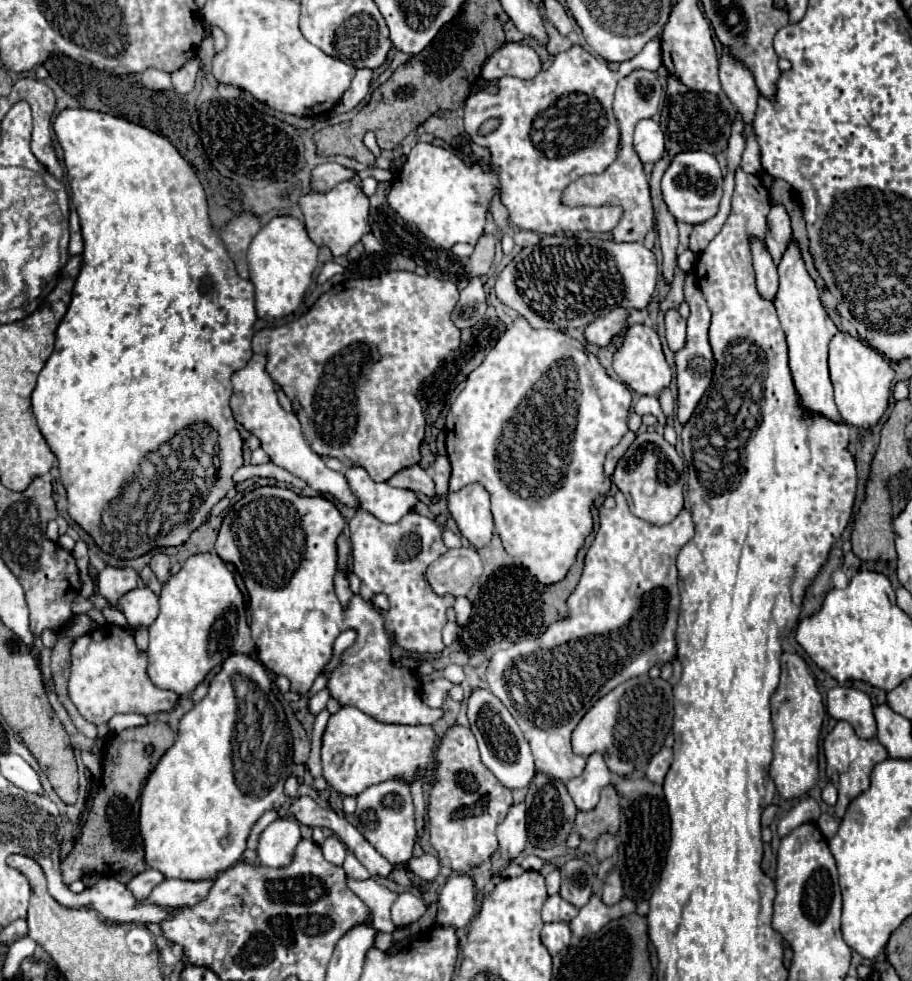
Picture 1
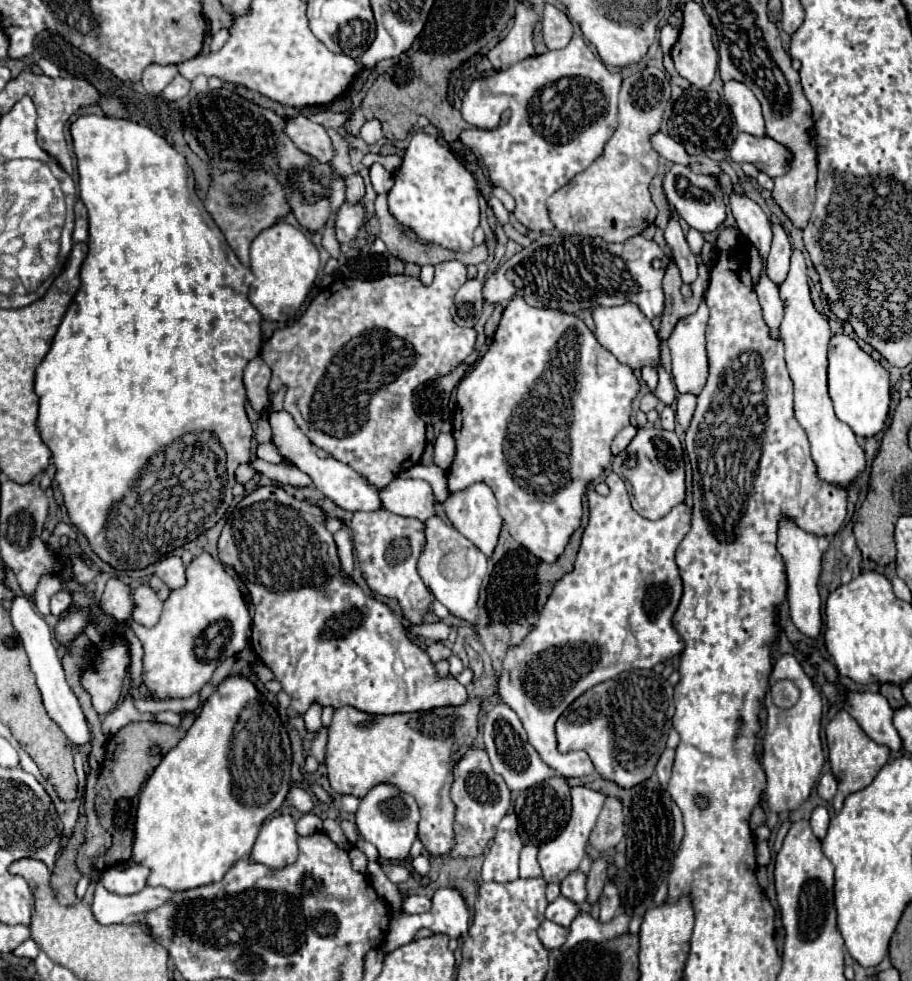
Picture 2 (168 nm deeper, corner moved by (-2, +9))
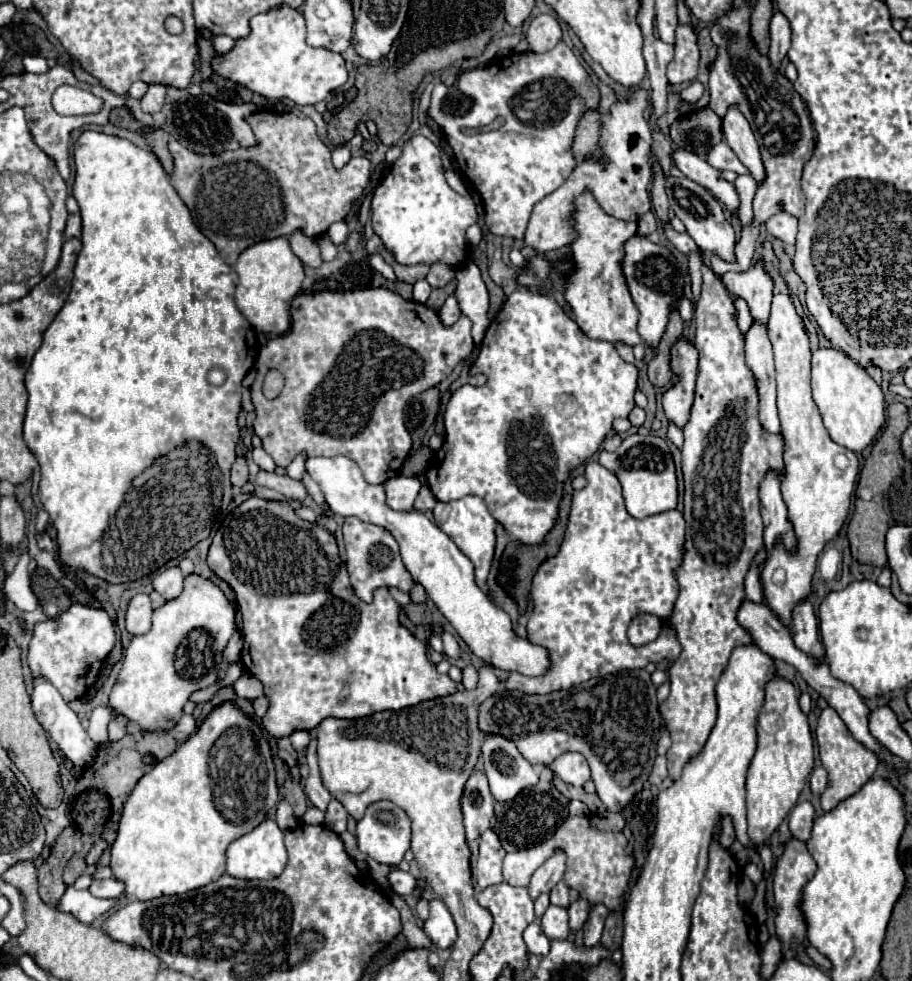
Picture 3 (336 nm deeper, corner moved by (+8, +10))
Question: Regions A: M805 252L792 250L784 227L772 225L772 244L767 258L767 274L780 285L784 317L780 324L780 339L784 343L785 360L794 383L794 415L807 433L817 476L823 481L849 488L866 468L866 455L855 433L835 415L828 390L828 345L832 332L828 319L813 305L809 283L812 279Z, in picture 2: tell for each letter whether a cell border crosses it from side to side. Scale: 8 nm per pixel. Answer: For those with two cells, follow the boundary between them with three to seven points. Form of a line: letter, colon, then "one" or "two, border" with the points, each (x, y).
A: two, border (792, 250), (789, 255), (787, 274), (780, 283), (780, 286)

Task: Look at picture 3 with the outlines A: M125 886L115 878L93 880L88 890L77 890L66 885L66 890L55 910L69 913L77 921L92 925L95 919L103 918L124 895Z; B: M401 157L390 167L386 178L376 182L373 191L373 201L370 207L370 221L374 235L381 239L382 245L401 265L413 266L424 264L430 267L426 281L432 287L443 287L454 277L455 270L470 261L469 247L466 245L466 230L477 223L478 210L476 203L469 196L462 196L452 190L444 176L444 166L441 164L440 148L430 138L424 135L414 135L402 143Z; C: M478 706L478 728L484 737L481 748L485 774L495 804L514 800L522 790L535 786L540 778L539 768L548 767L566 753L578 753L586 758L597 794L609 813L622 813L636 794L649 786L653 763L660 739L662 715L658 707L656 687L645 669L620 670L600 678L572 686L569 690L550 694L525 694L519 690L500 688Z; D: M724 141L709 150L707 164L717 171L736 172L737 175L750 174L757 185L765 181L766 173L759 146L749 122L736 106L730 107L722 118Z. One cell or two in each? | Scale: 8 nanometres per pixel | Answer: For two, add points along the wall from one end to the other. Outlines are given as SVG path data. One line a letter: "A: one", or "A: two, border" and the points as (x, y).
A: two, border (88, 888), (97, 897), (114, 898), (116, 900)
B: two, border (430, 267), (434, 263), (439, 262), (449, 265), (454, 270)
C: two, border (485, 736), (498, 734), (509, 738), (521, 755), (538, 768)
D: two, border (723, 141), (736, 157), (748, 173)

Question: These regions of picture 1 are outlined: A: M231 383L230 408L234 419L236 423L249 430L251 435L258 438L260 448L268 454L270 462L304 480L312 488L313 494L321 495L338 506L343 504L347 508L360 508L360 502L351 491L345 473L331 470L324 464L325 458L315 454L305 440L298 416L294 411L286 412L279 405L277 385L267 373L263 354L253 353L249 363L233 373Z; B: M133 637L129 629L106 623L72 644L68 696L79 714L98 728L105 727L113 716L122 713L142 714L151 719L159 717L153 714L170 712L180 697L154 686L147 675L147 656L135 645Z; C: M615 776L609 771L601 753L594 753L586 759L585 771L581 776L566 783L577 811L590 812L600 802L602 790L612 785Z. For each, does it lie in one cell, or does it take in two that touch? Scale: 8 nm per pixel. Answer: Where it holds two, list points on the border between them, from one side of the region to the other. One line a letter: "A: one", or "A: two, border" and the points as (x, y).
A: one
B: one
C: one

